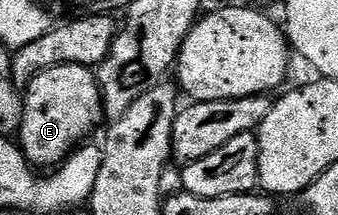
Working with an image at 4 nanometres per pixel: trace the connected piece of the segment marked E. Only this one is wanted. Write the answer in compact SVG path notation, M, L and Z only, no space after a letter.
M70 62L55 68L41 70L36 74L30 80L28 86L24 87L23 101L25 107L21 117L19 145L26 160L37 168L40 168L40 166L53 168L65 162L69 155L88 139L85 137L96 128L97 121L102 121L103 118L101 86L97 83L96 73L88 66L80 66Z

